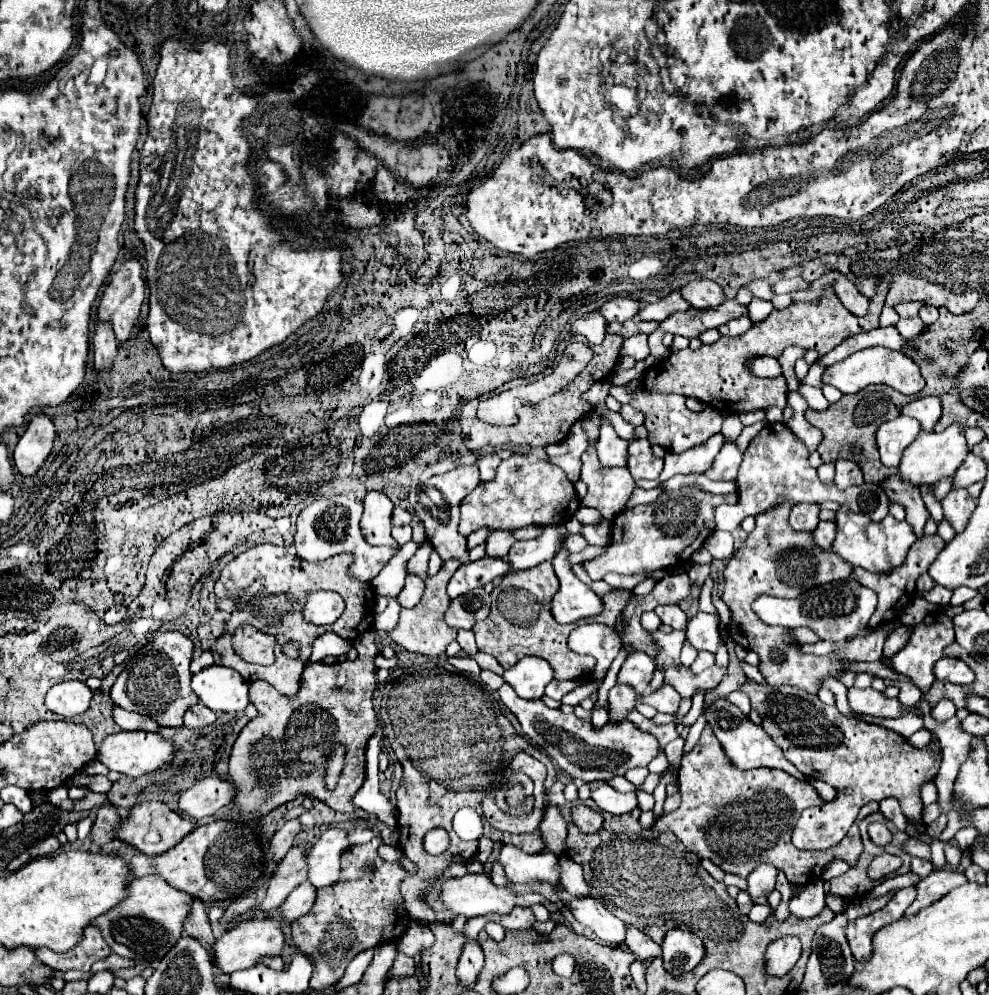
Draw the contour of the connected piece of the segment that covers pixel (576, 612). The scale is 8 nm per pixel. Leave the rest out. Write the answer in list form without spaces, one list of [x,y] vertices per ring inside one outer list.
[[[564,544],[552,558],[552,564],[560,580],[560,590],[552,598],[552,616],[556,614],[556,622],[570,624],[580,618],[600,614],[602,600],[594,594],[592,588],[576,578],[572,564],[568,562],[568,550]]]

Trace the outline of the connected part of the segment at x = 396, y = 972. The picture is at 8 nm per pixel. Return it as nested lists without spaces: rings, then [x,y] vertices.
[[[398,954],[396,960],[394,960],[394,966],[388,970],[388,978],[392,976],[412,976],[416,972],[416,964],[414,964],[414,958],[408,958],[404,954]]]

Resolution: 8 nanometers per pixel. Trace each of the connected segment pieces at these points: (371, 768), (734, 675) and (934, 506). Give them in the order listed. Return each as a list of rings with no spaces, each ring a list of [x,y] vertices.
[[[372,736],[366,748],[366,780],[362,788],[354,794],[352,804],[368,814],[374,814],[382,824],[396,826],[398,824],[396,808],[378,788],[378,754],[380,754],[380,740],[378,736]]]
[[[729,638],[726,646],[729,654],[729,664],[728,670],[726,670],[726,676],[724,676],[724,680],[718,684],[718,688],[706,692],[706,704],[708,704],[714,696],[716,696],[716,698],[718,698],[720,694],[728,696],[728,694],[734,692],[734,690],[740,690],[740,688],[748,682],[748,678],[746,678],[746,674],[744,674],[744,670],[742,670],[742,660],[740,660],[735,653],[736,643]]]
[[[920,486],[920,494],[922,494],[922,500],[926,504],[926,508],[930,510],[930,514],[934,516],[936,522],[942,520],[942,514],[940,514],[940,502],[930,494],[930,486]]]

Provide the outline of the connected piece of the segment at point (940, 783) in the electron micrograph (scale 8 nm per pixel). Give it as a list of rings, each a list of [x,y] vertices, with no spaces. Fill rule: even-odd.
[[[920,698],[916,708],[924,716],[926,730],[936,734],[940,744],[942,744],[942,766],[940,766],[940,772],[938,772],[934,784],[938,788],[938,806],[946,814],[952,808],[952,788],[950,786],[956,778],[960,762],[964,760],[964,754],[968,754],[968,742],[972,740],[972,736],[966,734],[958,726],[960,724],[958,718],[950,718],[944,722],[934,720],[932,718],[932,706],[924,698]]]

